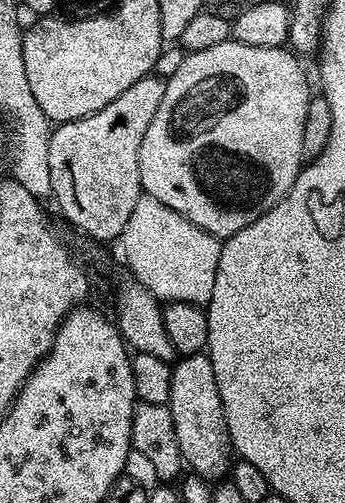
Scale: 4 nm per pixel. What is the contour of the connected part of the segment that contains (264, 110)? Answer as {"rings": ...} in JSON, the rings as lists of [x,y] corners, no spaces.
{"rings":[[[234,40],[219,43],[216,47],[209,47],[197,53],[188,53],[186,63],[182,63],[182,67],[178,67],[178,71],[174,71],[174,75],[165,80],[162,103],[154,114],[154,119],[150,119],[146,135],[142,135],[142,147],[138,155],[141,190],[147,196],[158,199],[158,203],[178,211],[178,215],[190,219],[190,223],[217,239],[233,237],[238,231],[242,231],[242,227],[250,227],[254,219],[266,215],[266,211],[270,211],[270,207],[277,205],[290,191],[305,160],[302,151],[302,127],[306,124],[306,107],[314,93],[313,90],[308,90],[308,77],[304,74],[299,60],[301,61],[301,58],[295,52],[284,47],[246,47],[246,43]]]}

